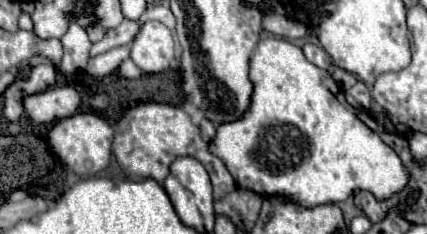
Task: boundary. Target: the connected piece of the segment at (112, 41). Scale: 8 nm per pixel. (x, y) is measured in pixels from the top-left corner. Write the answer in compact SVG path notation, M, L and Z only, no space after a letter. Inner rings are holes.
M123 20L117 28L105 30L105 34L103 34L103 38L101 38L99 42L93 42L93 46L91 46L91 56L99 56L99 54L103 54L103 52L107 52L107 50L111 50L111 48L131 44L135 32L137 32L137 24Z

